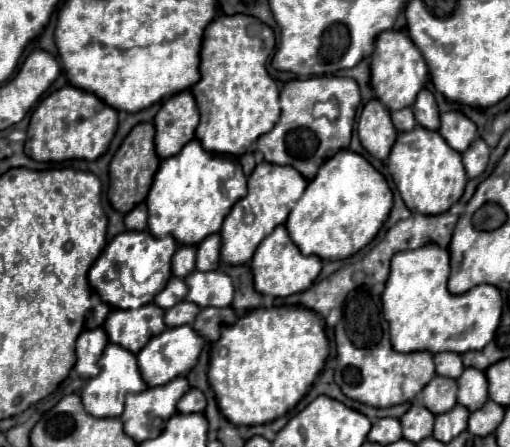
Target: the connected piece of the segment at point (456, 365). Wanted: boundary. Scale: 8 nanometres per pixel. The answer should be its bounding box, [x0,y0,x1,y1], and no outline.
[434,351,464,379]

